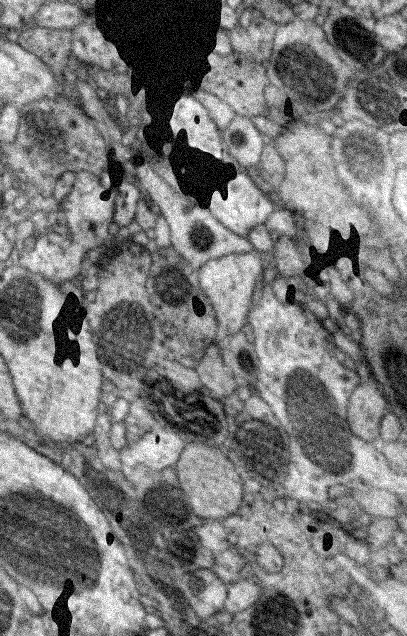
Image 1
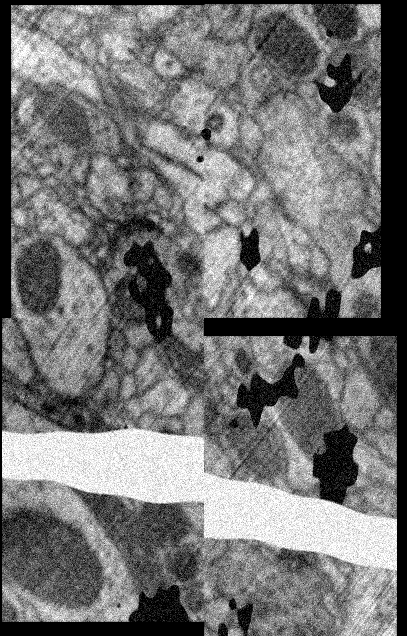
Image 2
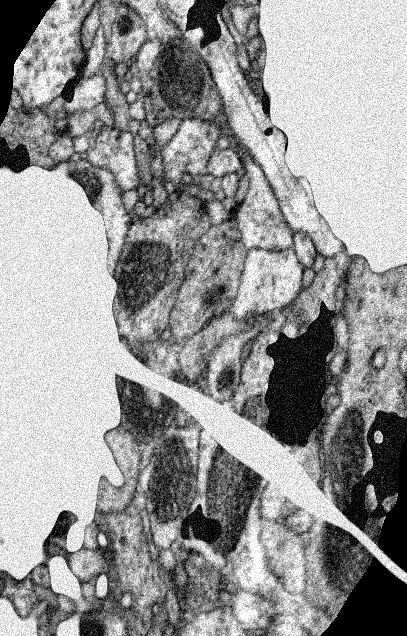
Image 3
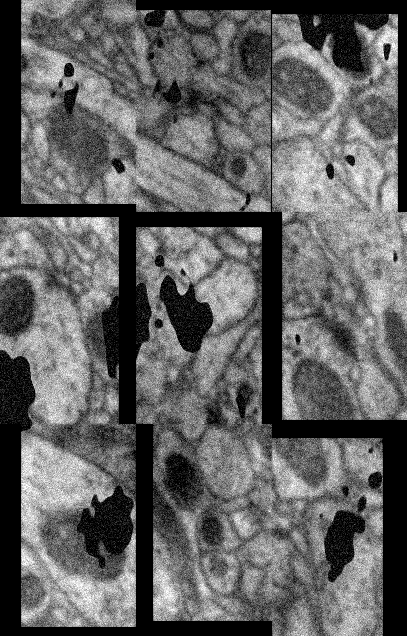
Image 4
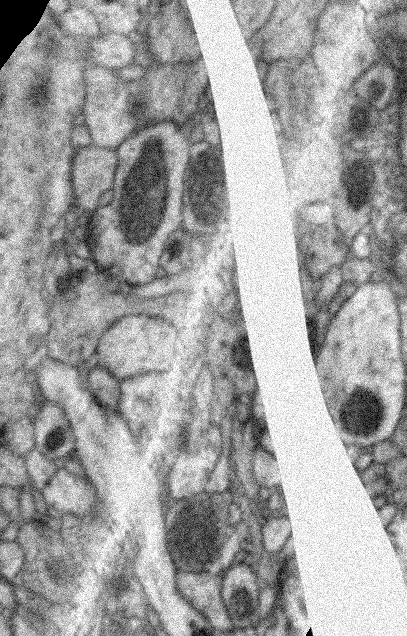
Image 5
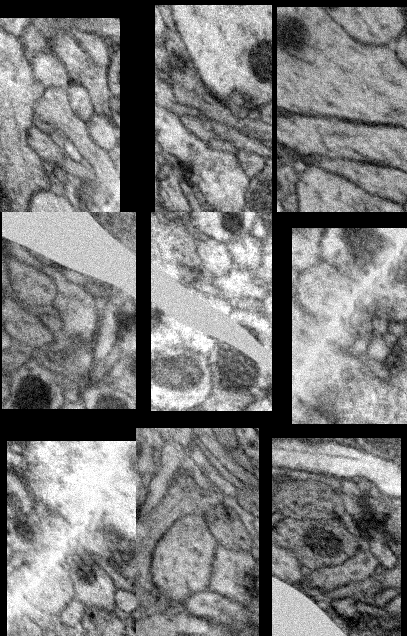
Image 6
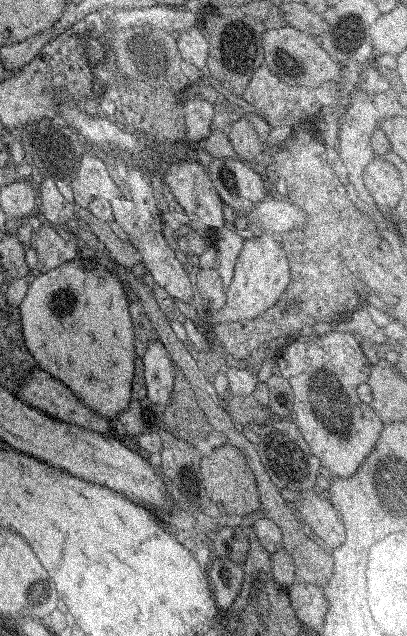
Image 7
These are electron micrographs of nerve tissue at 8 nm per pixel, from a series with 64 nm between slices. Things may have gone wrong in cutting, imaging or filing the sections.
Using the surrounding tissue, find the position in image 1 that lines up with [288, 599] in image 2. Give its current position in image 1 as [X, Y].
[303, 553]

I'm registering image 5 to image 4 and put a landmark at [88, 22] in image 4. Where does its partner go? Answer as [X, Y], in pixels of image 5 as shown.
[120, 628]

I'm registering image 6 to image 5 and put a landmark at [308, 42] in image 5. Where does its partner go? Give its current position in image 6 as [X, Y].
[36, 75]

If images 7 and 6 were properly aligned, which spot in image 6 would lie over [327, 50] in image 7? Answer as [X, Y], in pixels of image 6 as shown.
[126, 398]

